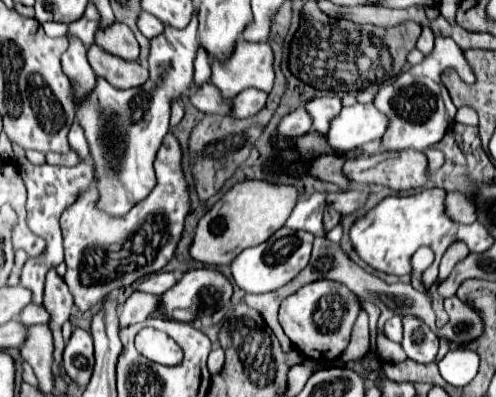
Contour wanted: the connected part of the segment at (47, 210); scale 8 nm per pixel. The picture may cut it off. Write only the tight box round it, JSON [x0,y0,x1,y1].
[17,159,93,245]

